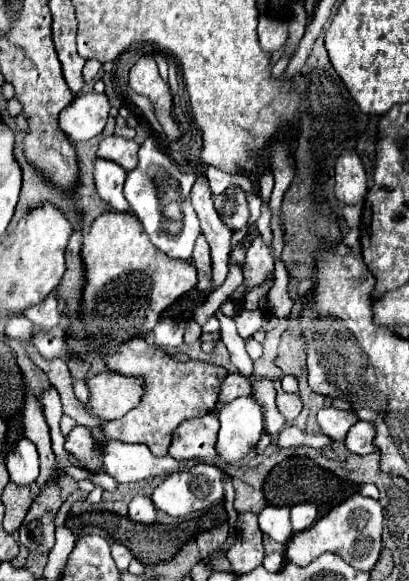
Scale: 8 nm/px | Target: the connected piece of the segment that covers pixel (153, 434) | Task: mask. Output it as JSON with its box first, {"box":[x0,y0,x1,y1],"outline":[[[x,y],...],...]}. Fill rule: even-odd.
{"box":[99,338,229,456],"outline":[[[131,338],[117,346],[105,346],[99,352],[103,354],[103,362],[111,372],[117,372],[121,376],[133,376],[145,382],[145,394],[133,410],[129,410],[119,420],[101,424],[103,438],[117,442],[141,442],[149,446],[153,456],[167,454],[171,436],[179,422],[201,418],[213,412],[221,382],[229,374],[225,368],[201,360],[189,360],[183,364],[163,352],[159,346],[145,342],[143,338]]]}

